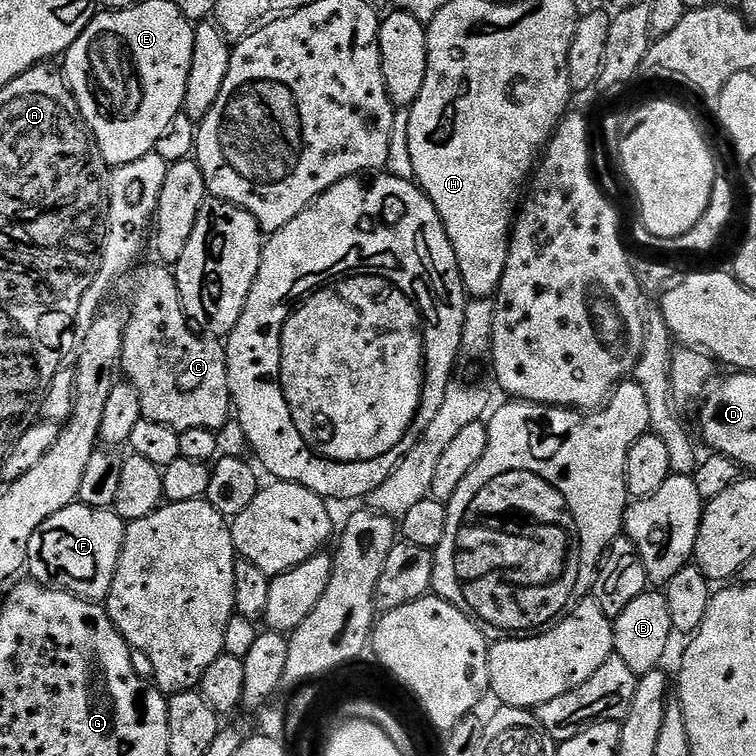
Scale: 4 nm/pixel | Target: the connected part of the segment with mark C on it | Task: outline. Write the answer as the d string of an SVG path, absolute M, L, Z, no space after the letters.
M153 262L149 268L138 268L132 309L126 312L120 368L128 375L127 383L138 390L142 417L162 422L179 433L199 428L218 430L229 420L233 407L225 345L194 331L184 313L176 273L171 267Z

